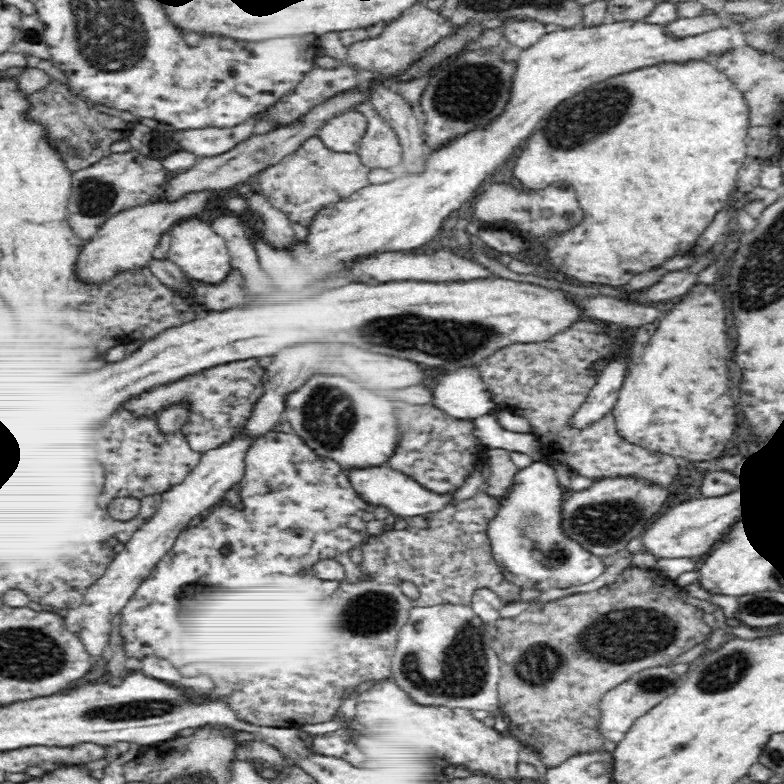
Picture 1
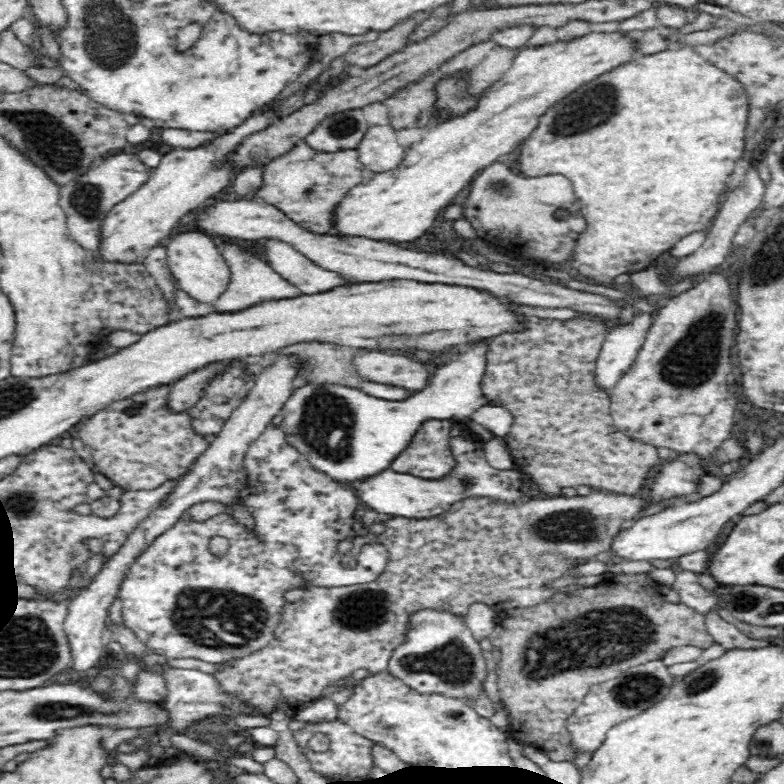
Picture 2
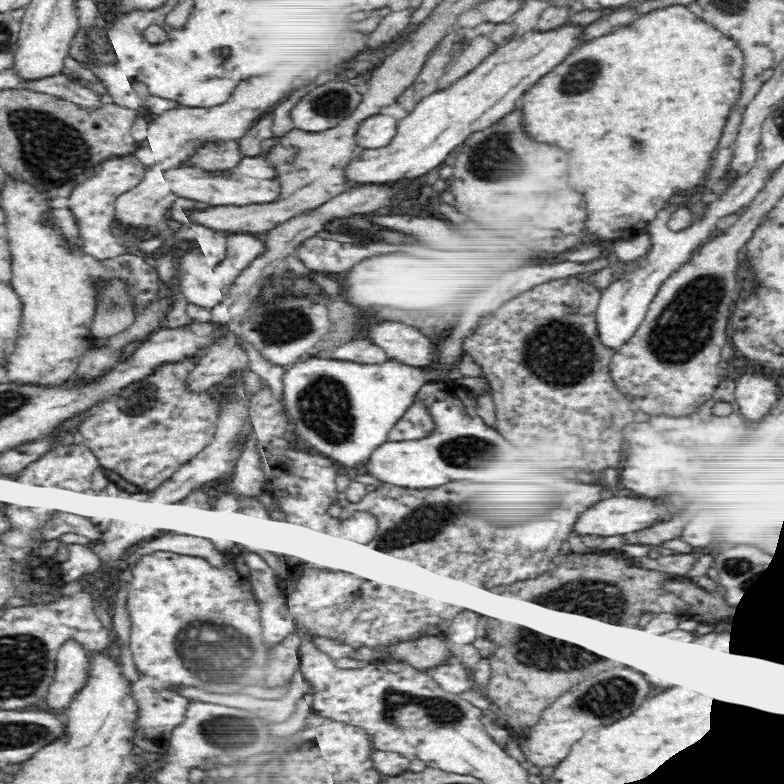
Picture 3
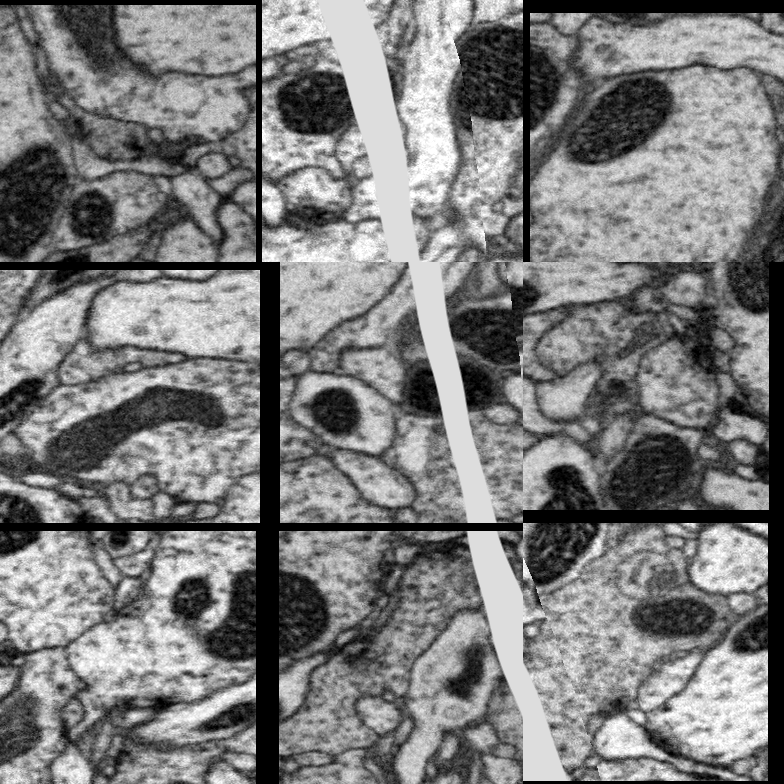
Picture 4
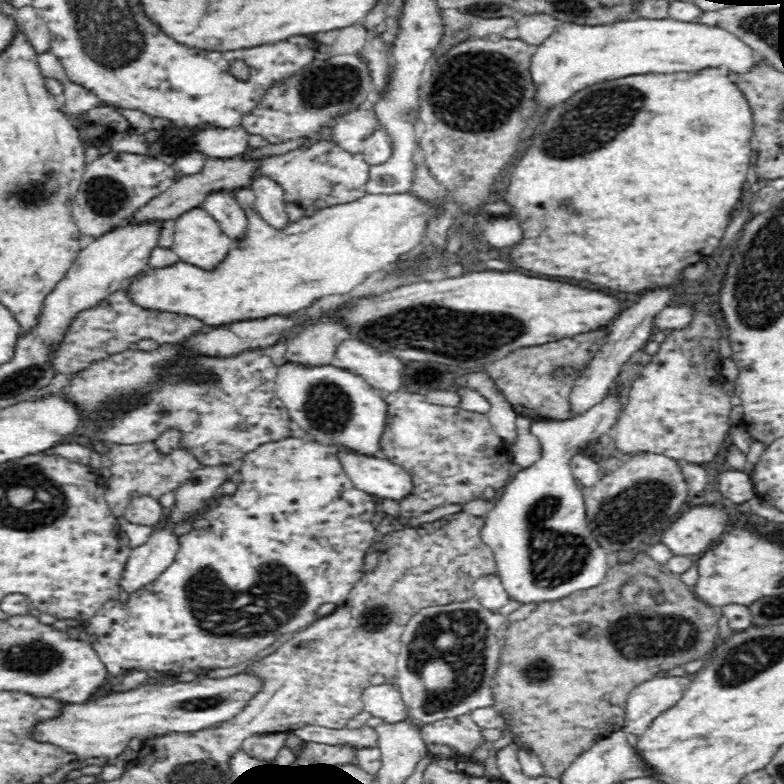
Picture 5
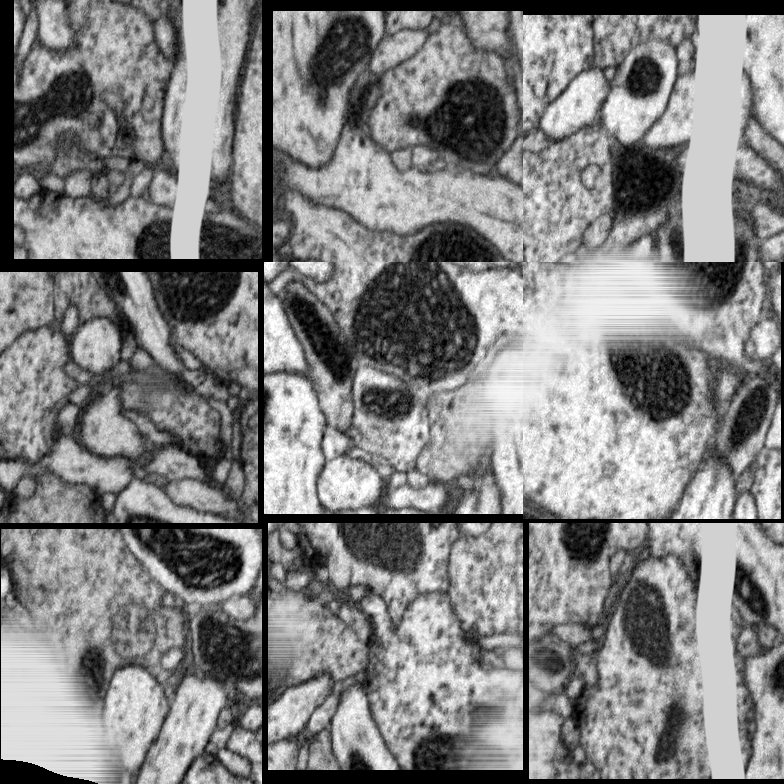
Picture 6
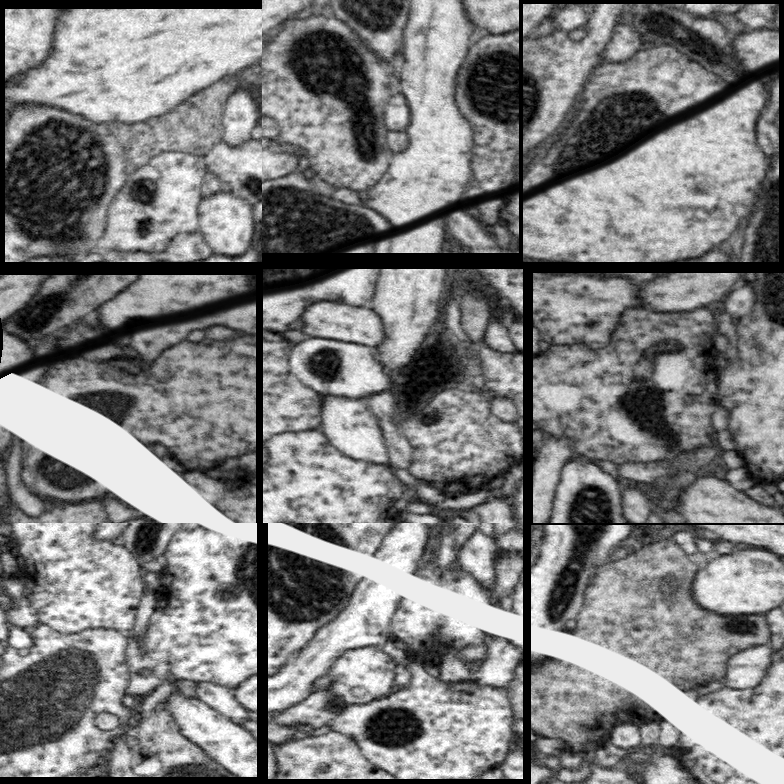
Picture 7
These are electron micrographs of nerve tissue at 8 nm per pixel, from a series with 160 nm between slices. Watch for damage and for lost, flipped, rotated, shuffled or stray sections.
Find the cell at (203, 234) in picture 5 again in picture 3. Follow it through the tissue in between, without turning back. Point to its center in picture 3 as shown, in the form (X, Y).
(205, 281)

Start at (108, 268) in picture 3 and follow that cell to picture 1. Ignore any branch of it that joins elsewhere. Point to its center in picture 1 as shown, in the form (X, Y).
(19, 191)

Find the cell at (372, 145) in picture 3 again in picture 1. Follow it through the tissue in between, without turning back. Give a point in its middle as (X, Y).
(380, 148)

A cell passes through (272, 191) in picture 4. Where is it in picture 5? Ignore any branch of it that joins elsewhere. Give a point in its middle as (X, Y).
(269, 204)

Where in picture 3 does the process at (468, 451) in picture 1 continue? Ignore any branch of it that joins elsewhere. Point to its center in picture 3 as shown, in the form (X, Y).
(415, 424)

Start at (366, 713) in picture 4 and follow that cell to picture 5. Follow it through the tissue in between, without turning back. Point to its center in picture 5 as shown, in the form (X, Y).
(386, 701)

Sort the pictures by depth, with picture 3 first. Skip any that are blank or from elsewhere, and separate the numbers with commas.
3, 2, 1, 5, 4, 6, 7

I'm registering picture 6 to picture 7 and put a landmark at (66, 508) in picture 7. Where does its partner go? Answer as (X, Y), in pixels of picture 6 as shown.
(600, 598)

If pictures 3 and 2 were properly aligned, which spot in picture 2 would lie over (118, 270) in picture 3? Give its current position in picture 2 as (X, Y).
(109, 273)

